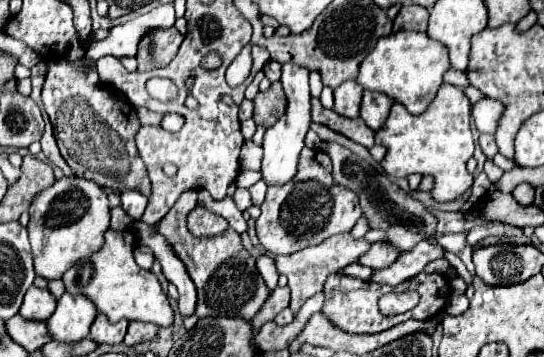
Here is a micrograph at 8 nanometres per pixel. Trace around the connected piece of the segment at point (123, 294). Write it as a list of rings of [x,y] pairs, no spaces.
[[[132,230],[106,232],[106,242],[98,254],[90,258],[90,262],[78,262],[64,274],[64,284],[70,294],[86,294],[96,304],[98,312],[106,314],[110,322],[118,320],[140,320],[152,322],[156,326],[170,326],[174,322],[174,312],[170,308],[168,296],[162,292],[158,278],[142,270],[134,262],[136,234]]]

